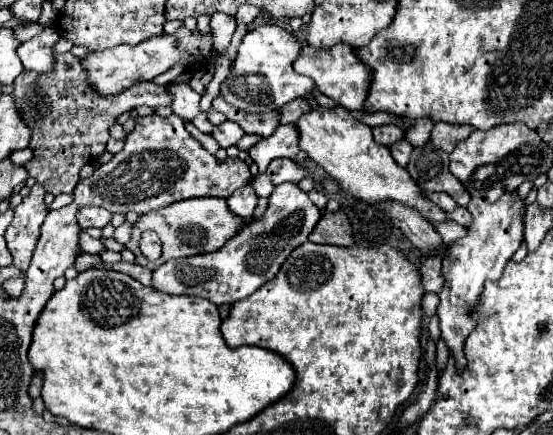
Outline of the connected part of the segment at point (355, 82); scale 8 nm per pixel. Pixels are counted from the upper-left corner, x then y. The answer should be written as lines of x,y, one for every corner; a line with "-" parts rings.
337,43
333,47
321,49
317,51
315,47
303,47
299,59
293,63
295,71
301,75
307,75
315,81
317,89
331,97
333,101
337,101
341,107
345,109
357,109
363,111
365,109
365,101
369,95
369,87
371,87
371,67
359,59
357,51
353,47
345,47
345,43

